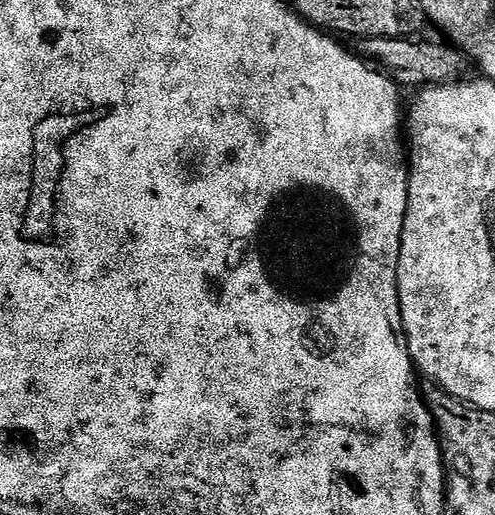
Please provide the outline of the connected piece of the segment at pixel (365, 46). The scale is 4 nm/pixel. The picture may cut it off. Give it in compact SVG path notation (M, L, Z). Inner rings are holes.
M375 37L374 39L360 40L360 58L376 65L384 74L392 77L402 88L413 87L442 87L445 84L460 84L470 74L471 63L464 52L448 42L441 43L416 43L413 39L398 37Z

